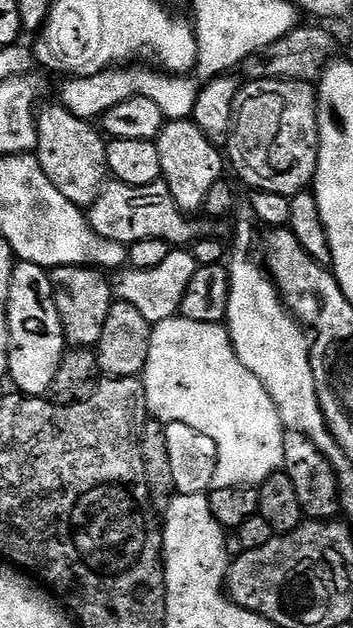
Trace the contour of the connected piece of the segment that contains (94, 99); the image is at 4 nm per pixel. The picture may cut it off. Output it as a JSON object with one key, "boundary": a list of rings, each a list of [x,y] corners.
{"boundary":[[[114,66],[99,74],[69,78],[61,88],[60,103],[71,109],[79,118],[90,122],[96,121],[96,116],[97,119],[104,117],[106,112],[119,106],[119,102],[127,102],[136,96],[159,102],[160,109],[169,120],[187,120],[192,117],[199,91],[199,84],[192,80],[192,75],[170,74],[165,70],[156,72],[153,68],[129,67],[133,66]]]}

